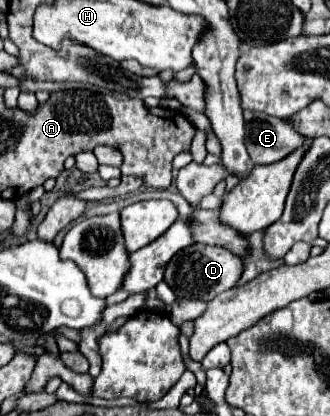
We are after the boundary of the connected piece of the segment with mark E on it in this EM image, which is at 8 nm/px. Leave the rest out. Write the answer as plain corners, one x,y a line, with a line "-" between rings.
245,112
245,146
253,164
273,164
283,160
295,148
301,148
305,136
293,128
291,120

